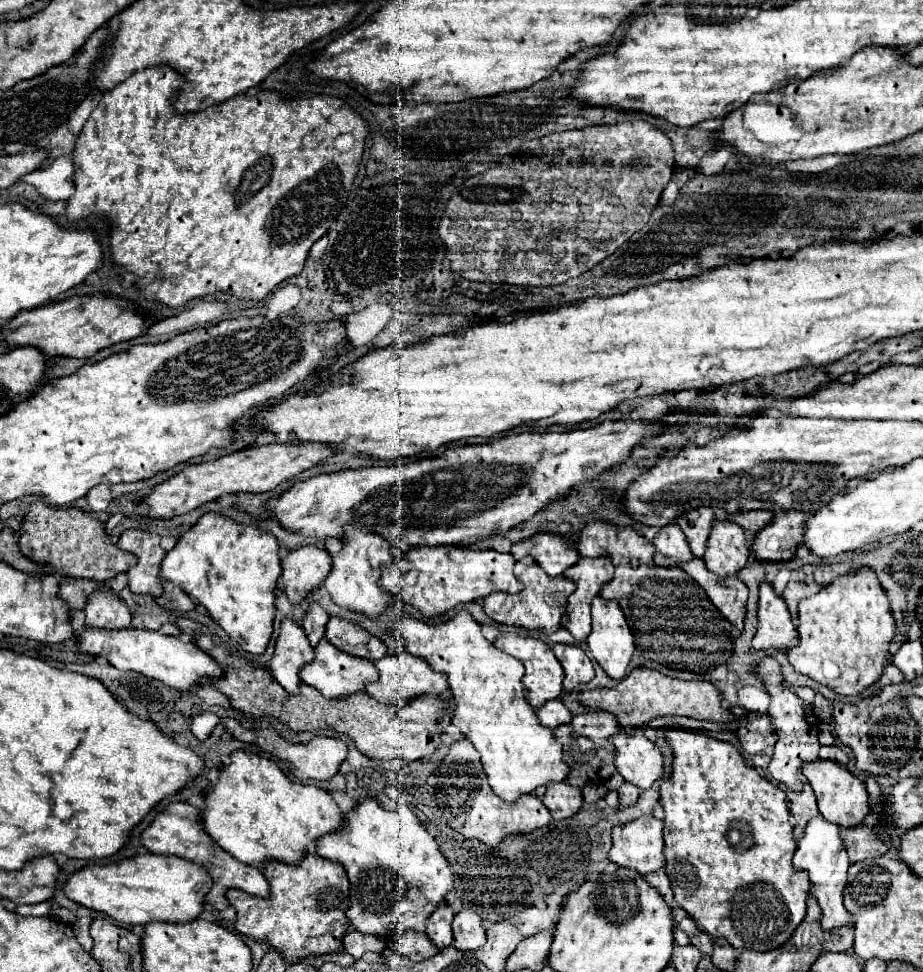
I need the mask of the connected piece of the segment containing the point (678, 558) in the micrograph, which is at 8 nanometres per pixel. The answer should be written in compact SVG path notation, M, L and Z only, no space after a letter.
M668 524L662 528L646 528L644 536L656 546L654 562L660 566L680 566L694 558L684 532L678 524Z

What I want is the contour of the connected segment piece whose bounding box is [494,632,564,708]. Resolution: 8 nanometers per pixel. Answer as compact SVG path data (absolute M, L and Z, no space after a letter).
M500 632L500 636L494 640L494 646L498 650L518 658L524 664L526 674L522 678L522 684L524 684L524 694L526 694L526 700L528 700L530 706L538 708L546 700L554 700L554 698L560 696L564 670L560 670L560 662L556 660L554 652L552 652L552 648L548 644L544 644L542 640L530 638L530 636L520 636L520 634L514 634L514 632Z

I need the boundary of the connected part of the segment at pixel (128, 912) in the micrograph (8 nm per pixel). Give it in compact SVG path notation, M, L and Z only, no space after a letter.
M146 852L112 864L88 864L72 872L64 882L64 894L86 908L104 912L118 922L134 926L148 924L152 920L188 922L198 918L208 886L208 874L198 864L186 862L178 856Z

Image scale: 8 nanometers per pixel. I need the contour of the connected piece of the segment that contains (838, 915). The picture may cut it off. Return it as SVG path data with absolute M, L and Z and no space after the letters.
M822 816L812 818L806 824L804 834L798 838L798 848L794 854L794 866L798 870L808 870L812 894L818 898L818 904L822 908L822 928L834 930L838 926L850 924L852 916L848 914L848 910L844 908L844 902L842 902L842 892L846 886L846 872L850 868L850 862L848 862L846 846L840 838L840 826L834 826L832 822L824 820Z

